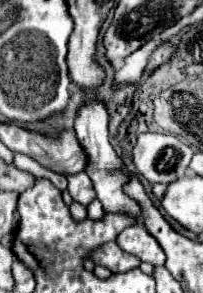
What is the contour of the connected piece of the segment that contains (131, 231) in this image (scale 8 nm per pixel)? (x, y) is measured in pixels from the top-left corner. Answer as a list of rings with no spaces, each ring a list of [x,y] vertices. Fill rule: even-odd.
[[[131,225],[123,229],[117,237],[117,245],[123,251],[139,257],[141,261],[151,263],[153,267],[163,267],[165,263],[163,249],[157,245],[157,241],[151,237],[151,233],[143,225]]]

